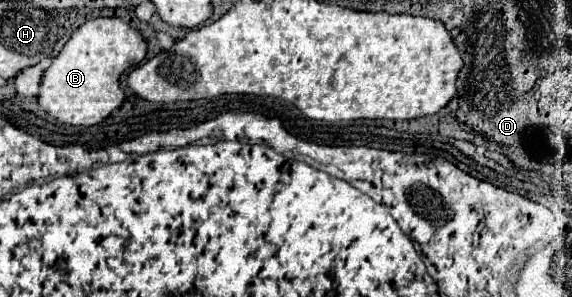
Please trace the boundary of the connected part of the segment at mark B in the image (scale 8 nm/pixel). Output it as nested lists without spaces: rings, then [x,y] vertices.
[[[98,17],[82,23],[44,71],[38,105],[54,119],[68,125],[96,125],[124,101],[118,79],[146,57],[142,35],[118,17]]]

